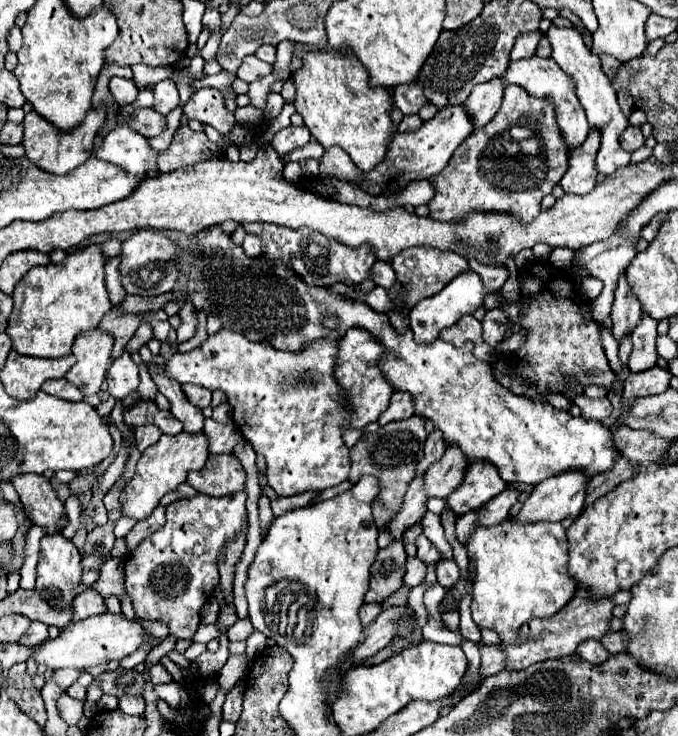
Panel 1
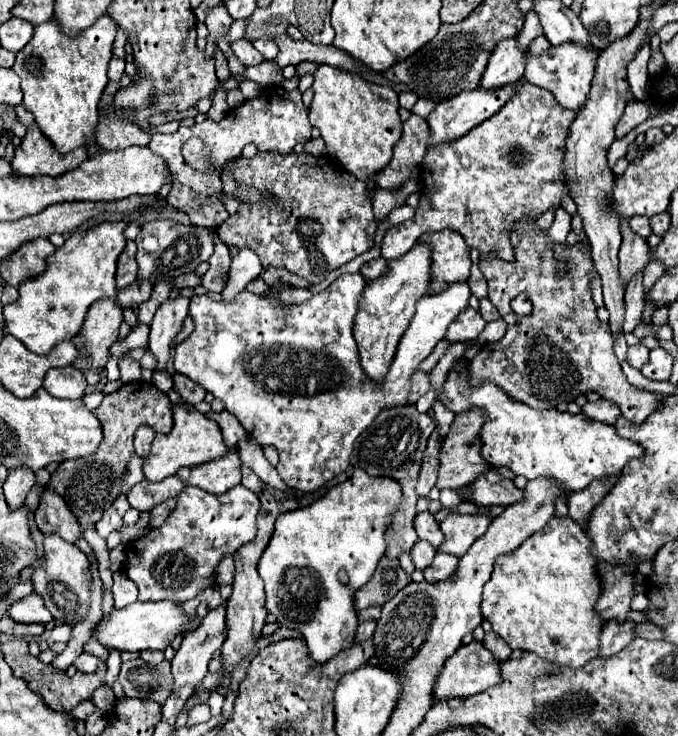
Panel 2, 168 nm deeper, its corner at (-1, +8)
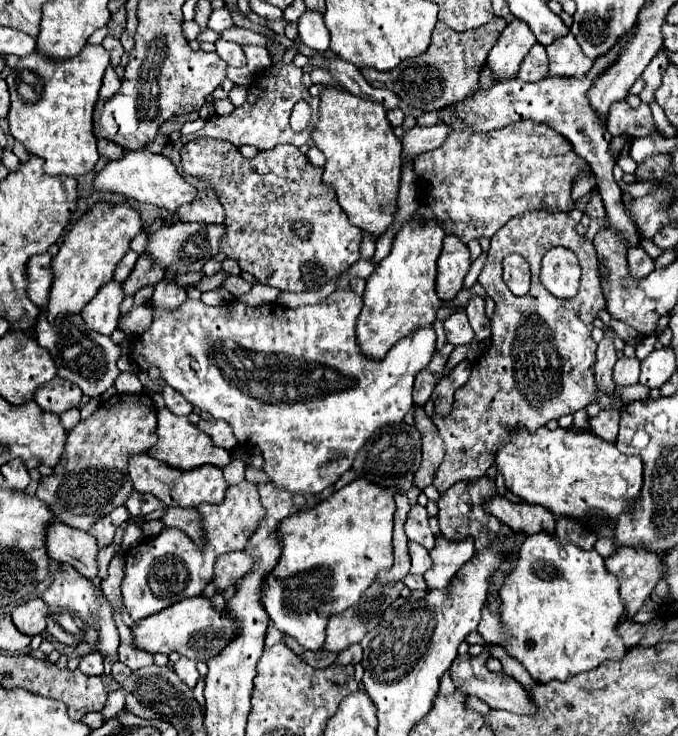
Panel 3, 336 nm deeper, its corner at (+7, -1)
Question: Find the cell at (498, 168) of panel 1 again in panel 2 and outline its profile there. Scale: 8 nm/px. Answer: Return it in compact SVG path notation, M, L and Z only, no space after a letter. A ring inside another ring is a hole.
M526 84L526 86L520 86L520 90L512 96L512 100L500 110L500 114L492 116L492 120L486 120L484 124L478 124L472 132L464 134L460 140L454 140L452 144L430 146L428 152L426 152L426 156L424 156L424 162L422 162L424 194L420 194L420 204L418 204L418 208L416 208L416 214L414 214L412 220L406 220L406 222L402 222L402 224L398 224L398 226L392 226L392 228L386 232L386 236L384 236L384 240L382 240L382 248L380 248L382 254L380 254L380 256L382 256L384 260L396 260L396 258L400 258L402 254L406 254L406 252L416 244L416 240L418 240L424 232L440 232L440 230L450 228L450 230L460 232L470 248L478 248L482 254L486 254L486 252L496 252L496 256L508 260L508 262L514 262L515 252L508 232L510 226L512 226L512 222L516 222L516 220L520 220L520 218L526 218L526 216L540 216L540 214L548 212L550 208L560 208L562 196L568 196L568 188L564 188L564 180L560 180L560 164L564 162L564 140L568 138L568 128L570 128L574 116L576 116L576 112L560 108L560 104L556 102L556 98L554 98L548 90L538 88L538 86L532 86L532 84Z

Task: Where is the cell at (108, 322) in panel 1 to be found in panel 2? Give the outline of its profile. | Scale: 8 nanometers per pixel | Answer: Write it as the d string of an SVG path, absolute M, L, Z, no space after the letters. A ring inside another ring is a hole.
M134 280L130 286L118 290L118 304L120 308L134 308L142 302L146 302L150 298L150 292L152 292L152 284L150 280ZM140 286L142 286L142 292L140 292Z

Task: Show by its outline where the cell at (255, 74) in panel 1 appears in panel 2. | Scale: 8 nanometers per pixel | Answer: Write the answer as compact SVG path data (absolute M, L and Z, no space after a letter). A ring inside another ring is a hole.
M240 38L240 40L234 40L232 42L232 50L236 54L236 58L244 64L244 66L256 66L260 64L264 58L260 56L260 52L252 46L252 42Z

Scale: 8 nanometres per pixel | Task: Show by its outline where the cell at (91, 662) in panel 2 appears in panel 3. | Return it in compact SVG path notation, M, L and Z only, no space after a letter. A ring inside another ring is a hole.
M90 653L90 655L80 657L78 669L80 669L84 675L102 675L102 673L104 673L102 655L100 655L100 653Z

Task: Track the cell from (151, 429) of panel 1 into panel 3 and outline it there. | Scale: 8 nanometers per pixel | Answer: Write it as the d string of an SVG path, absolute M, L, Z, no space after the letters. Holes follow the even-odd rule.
M134 453L128 461L134 489L140 493L152 493L162 499L168 507L198 507L200 503L222 503L224 499L224 475L216 465L202 465L194 471L162 469L162 463L146 453Z

